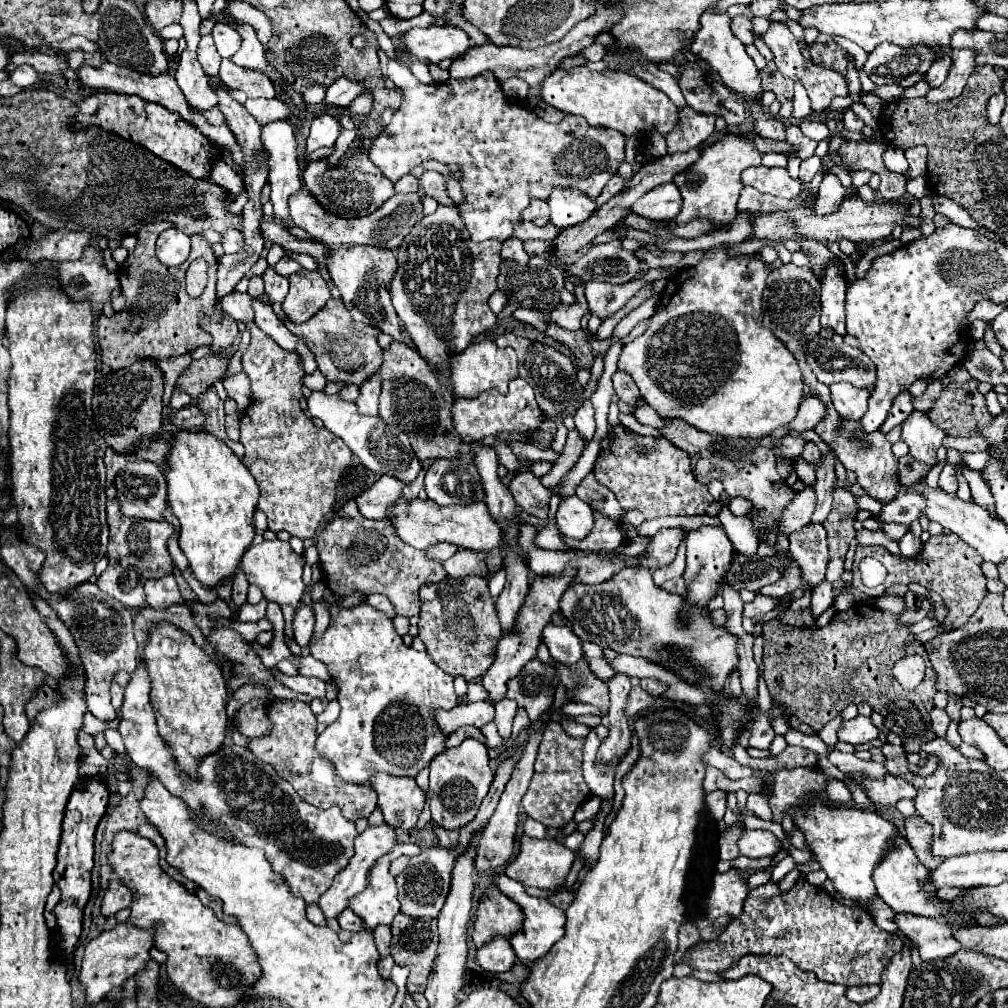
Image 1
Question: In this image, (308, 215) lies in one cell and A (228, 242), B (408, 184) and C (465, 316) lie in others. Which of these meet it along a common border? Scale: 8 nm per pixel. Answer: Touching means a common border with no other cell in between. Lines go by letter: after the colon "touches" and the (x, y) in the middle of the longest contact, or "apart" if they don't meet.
A: apart
B: touches (408, 192)
C: touches (408, 233)

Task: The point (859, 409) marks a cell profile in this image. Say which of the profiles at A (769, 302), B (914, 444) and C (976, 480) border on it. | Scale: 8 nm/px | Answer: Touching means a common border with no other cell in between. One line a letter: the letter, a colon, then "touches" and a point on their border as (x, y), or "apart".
A: touches (830, 397)
B: apart
C: apart

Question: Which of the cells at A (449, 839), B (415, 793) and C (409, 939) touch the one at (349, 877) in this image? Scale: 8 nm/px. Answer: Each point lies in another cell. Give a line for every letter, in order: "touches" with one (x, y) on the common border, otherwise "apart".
A: apart
B: touches (391, 825)
C: apart

